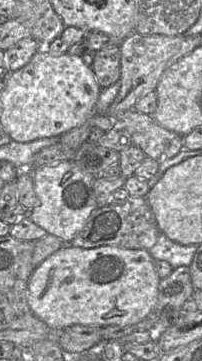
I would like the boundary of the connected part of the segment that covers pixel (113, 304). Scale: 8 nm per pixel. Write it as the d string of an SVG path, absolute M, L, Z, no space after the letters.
M65 244L33 271L27 302L33 314L53 329L72 325L132 325L145 319L156 306L161 279L154 262L145 249L81 248Z

